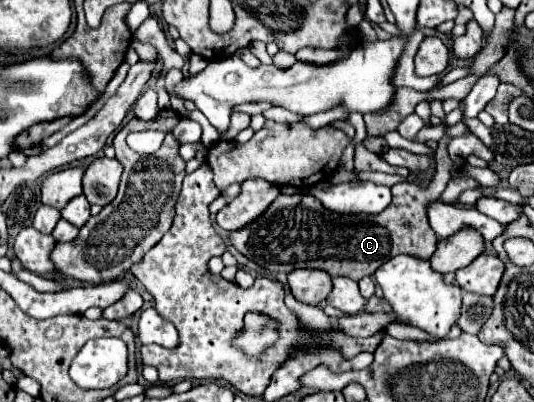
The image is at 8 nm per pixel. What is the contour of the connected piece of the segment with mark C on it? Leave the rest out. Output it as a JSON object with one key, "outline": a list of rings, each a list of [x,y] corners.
{"outline":[[[445,135],[438,142],[435,161],[439,161],[439,171],[435,171],[431,183],[421,189],[415,183],[397,183],[393,185],[391,205],[377,215],[339,215],[327,211],[319,199],[313,195],[281,195],[271,203],[271,207],[245,229],[231,233],[231,243],[247,259],[259,263],[271,273],[283,271],[291,273],[299,267],[325,269],[331,277],[343,275],[355,281],[365,275],[373,275],[387,259],[407,253],[419,259],[431,259],[437,249],[437,235],[431,231],[427,221],[427,205],[441,197],[451,179],[451,165],[447,144],[449,136]]]}

